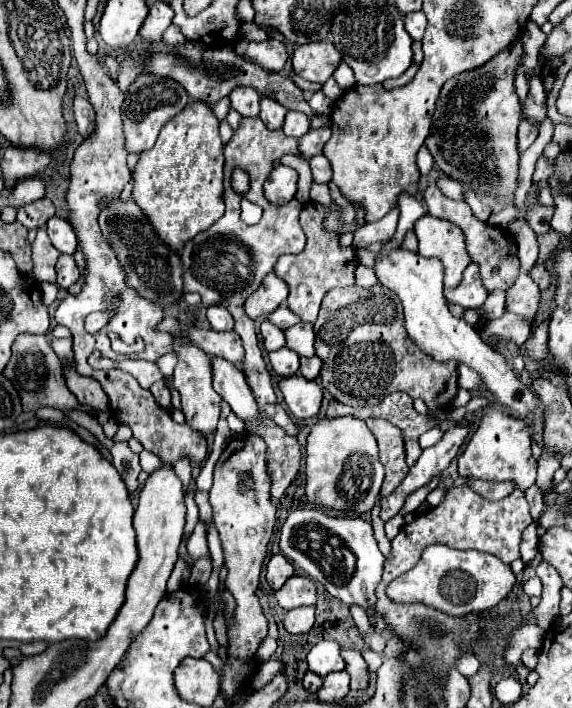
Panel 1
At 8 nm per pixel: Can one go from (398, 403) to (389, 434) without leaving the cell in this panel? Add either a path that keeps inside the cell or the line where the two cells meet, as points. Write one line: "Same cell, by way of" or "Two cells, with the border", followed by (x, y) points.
Two cells, with the border (365, 419), (371, 417), (385, 419), (402, 431), (406, 463), (409, 467)

